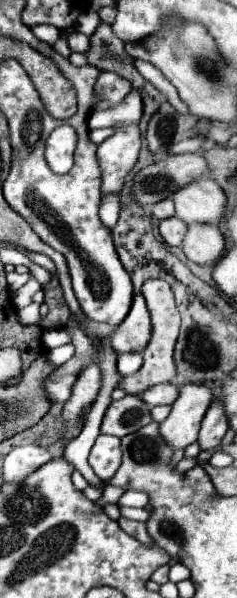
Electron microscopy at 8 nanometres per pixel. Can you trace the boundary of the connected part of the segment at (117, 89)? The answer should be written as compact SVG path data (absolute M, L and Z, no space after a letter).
M101 72L95 84L95 108L93 110L107 110L123 102L123 98L131 92L131 84L125 78L119 78L111 72Z

